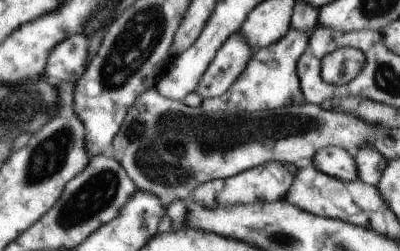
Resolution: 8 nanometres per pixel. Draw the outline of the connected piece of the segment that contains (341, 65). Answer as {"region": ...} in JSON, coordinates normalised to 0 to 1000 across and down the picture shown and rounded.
{"region":[[[858,187],[820,211],[803,243],[803,311],[830,339],[885,323],[915,259],[915,219],[898,195]]]}

